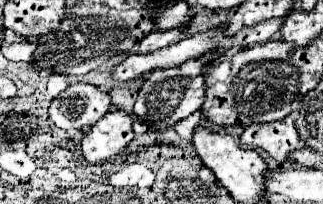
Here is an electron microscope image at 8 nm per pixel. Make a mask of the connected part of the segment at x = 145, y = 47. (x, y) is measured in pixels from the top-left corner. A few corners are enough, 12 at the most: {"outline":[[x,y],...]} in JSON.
{"outline":[[155,30],[139,42],[139,52],[149,54],[177,42],[185,30]]}

